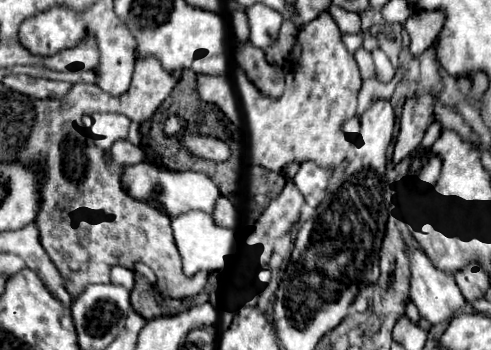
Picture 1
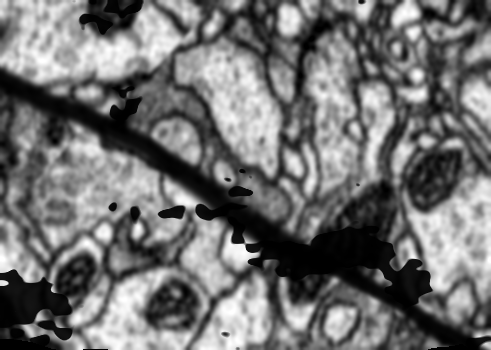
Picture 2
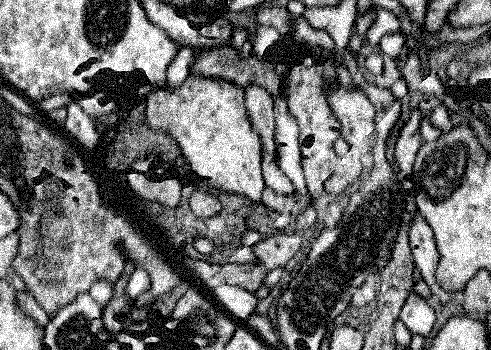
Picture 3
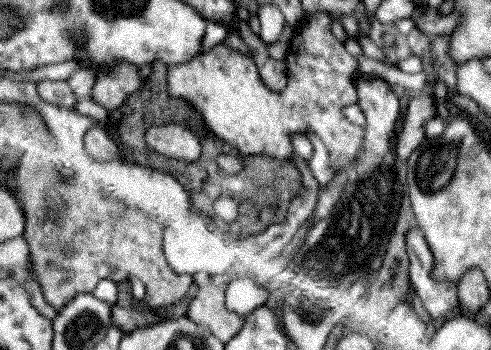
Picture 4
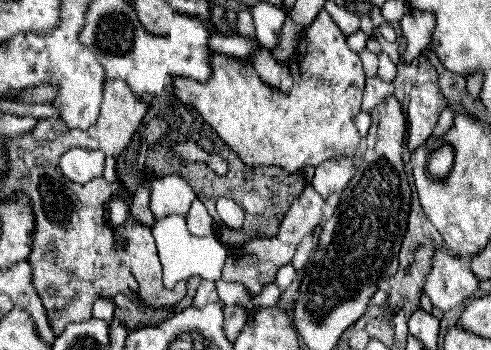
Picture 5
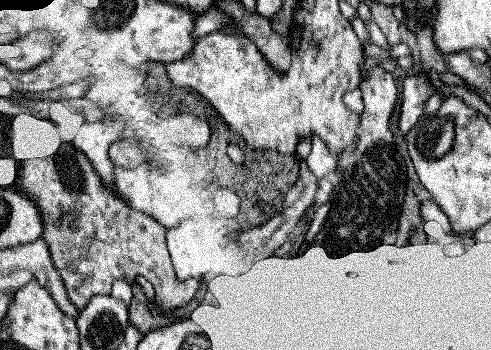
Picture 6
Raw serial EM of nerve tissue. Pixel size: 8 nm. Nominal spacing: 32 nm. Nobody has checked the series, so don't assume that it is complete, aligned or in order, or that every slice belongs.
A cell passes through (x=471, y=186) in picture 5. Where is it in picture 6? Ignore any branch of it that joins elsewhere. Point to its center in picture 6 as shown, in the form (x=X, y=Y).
(x=473, y=183)

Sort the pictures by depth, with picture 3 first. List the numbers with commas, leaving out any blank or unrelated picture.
3, 2, 4, 6, 1, 5

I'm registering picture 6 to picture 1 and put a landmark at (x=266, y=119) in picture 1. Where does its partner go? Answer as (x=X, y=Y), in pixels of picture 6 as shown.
(x=278, y=94)

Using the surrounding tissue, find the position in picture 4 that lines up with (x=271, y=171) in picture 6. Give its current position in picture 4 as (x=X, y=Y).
(x=269, y=177)

